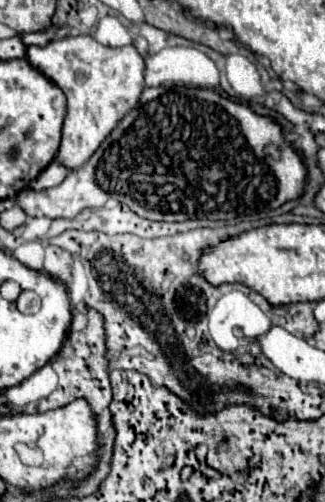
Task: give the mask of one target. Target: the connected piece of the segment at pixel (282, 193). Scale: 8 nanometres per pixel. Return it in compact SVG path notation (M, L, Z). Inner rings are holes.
M158 86L142 92L136 108L122 118L122 122L82 168L72 170L60 186L46 190L22 190L16 196L16 204L28 216L74 218L80 210L102 208L108 198L114 198L146 220L236 220L242 216L256 216L264 210L276 210L284 202L300 198L304 194L306 178L308 170L302 162L302 156L282 136L282 128L274 122L274 118L260 116L250 106L234 102L232 98L224 98L208 88ZM266 144L280 146L280 160L272 160L264 152Z

